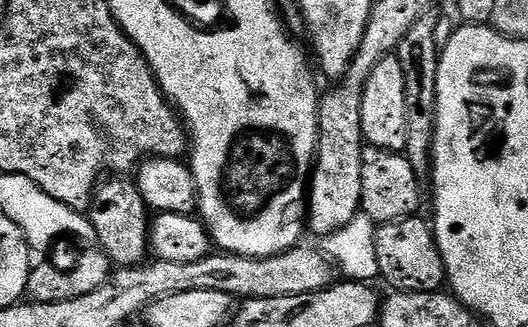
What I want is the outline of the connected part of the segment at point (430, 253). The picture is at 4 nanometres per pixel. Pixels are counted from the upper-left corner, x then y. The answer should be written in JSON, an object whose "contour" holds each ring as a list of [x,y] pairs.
{"contour":[[[409,216],[377,229],[375,254],[379,258],[379,277],[390,284],[393,292],[440,292],[446,287],[445,267],[433,236],[433,225],[423,217]]]}

